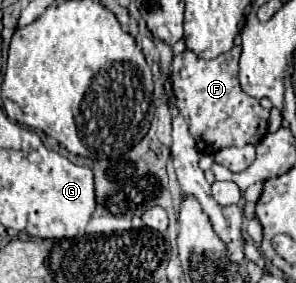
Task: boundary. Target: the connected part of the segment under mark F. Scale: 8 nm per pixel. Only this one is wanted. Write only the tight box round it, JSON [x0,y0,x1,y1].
[171,46,269,154]

